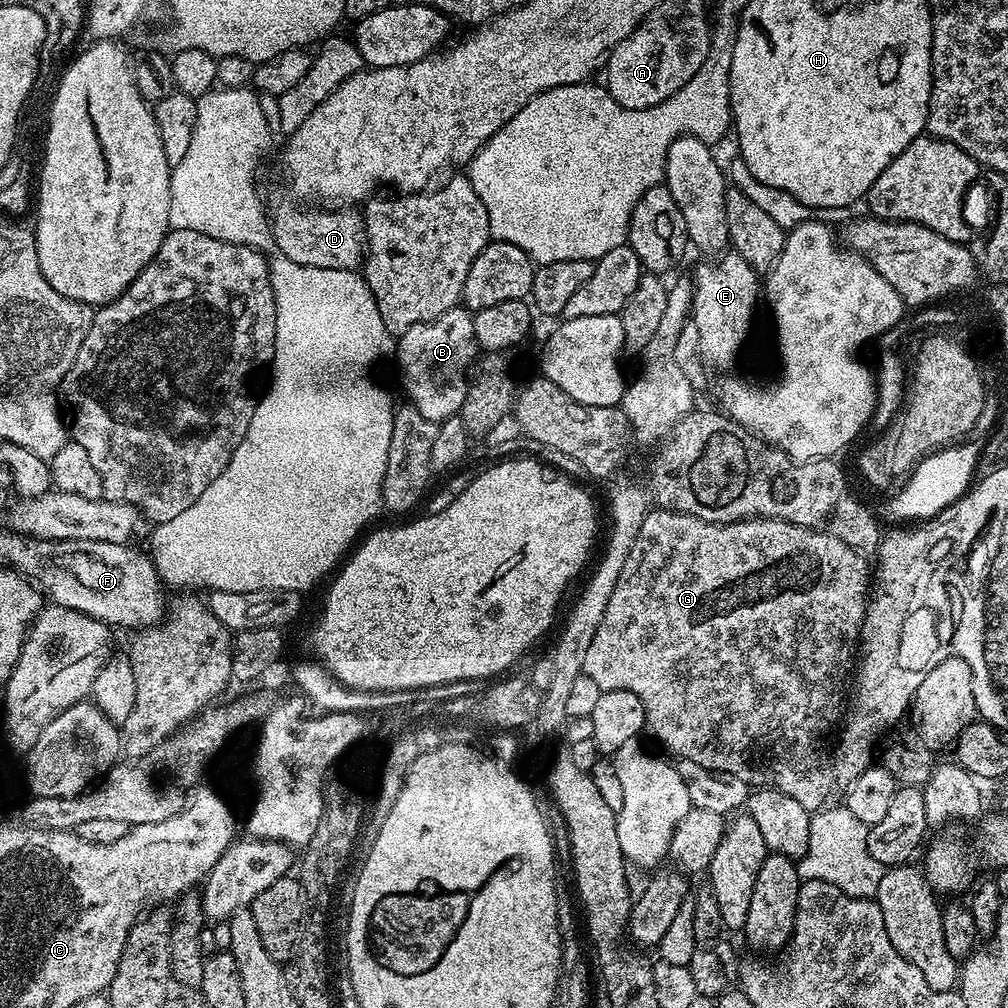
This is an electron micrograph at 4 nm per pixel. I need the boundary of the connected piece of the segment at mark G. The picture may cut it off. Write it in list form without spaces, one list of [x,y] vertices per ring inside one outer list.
[[[657,507],[649,511],[630,554],[626,554],[622,574],[618,574],[618,582],[614,582],[614,594],[610,594],[610,602],[606,602],[606,614],[602,614],[598,634],[594,634],[590,650],[586,650],[583,675],[594,678],[601,692],[630,690],[638,694],[638,698],[642,698],[647,731],[652,731],[653,738],[662,747],[669,748],[676,758],[735,774],[752,788],[782,790],[782,794],[790,794],[790,798],[795,798],[811,814],[829,803],[828,795],[834,785],[834,752],[830,744],[828,748],[828,739],[831,736],[833,739],[846,712],[844,691],[850,688],[854,657],[861,643],[860,631],[868,615],[869,599],[869,561],[829,532],[803,528],[801,524],[775,518],[749,518],[735,520],[733,524],[715,524],[685,512]]]

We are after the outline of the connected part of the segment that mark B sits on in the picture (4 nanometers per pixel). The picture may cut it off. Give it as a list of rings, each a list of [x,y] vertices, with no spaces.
[[[463,306],[446,310],[430,322],[410,326],[399,333],[394,348],[400,384],[409,396],[411,407],[430,418],[437,426],[452,416],[459,416],[464,401],[466,377],[478,359],[473,313]]]

